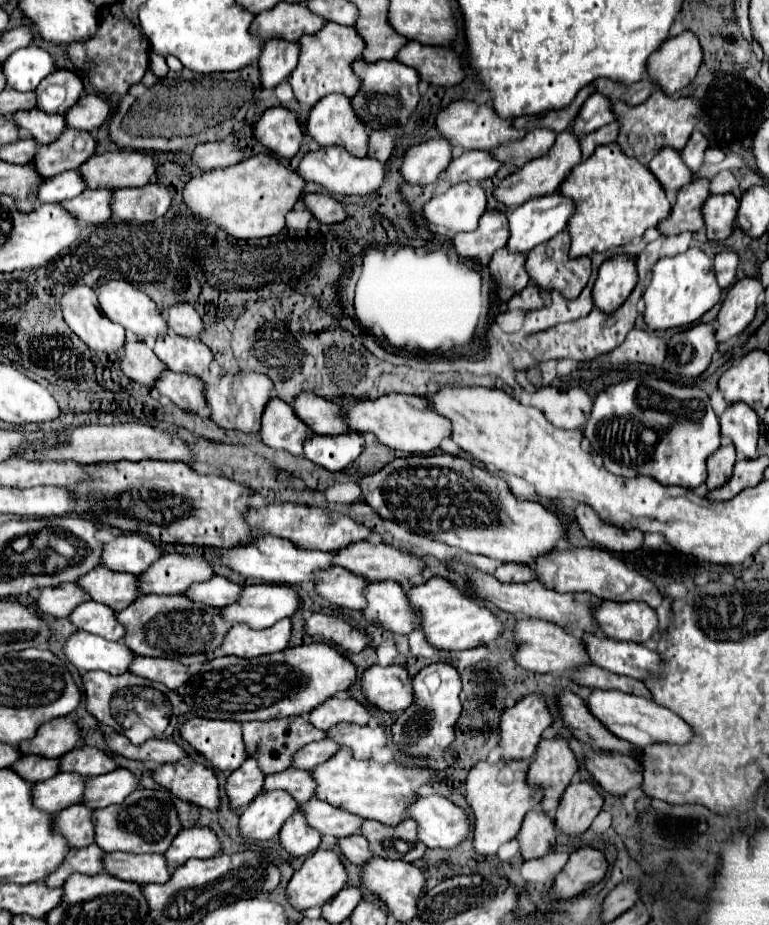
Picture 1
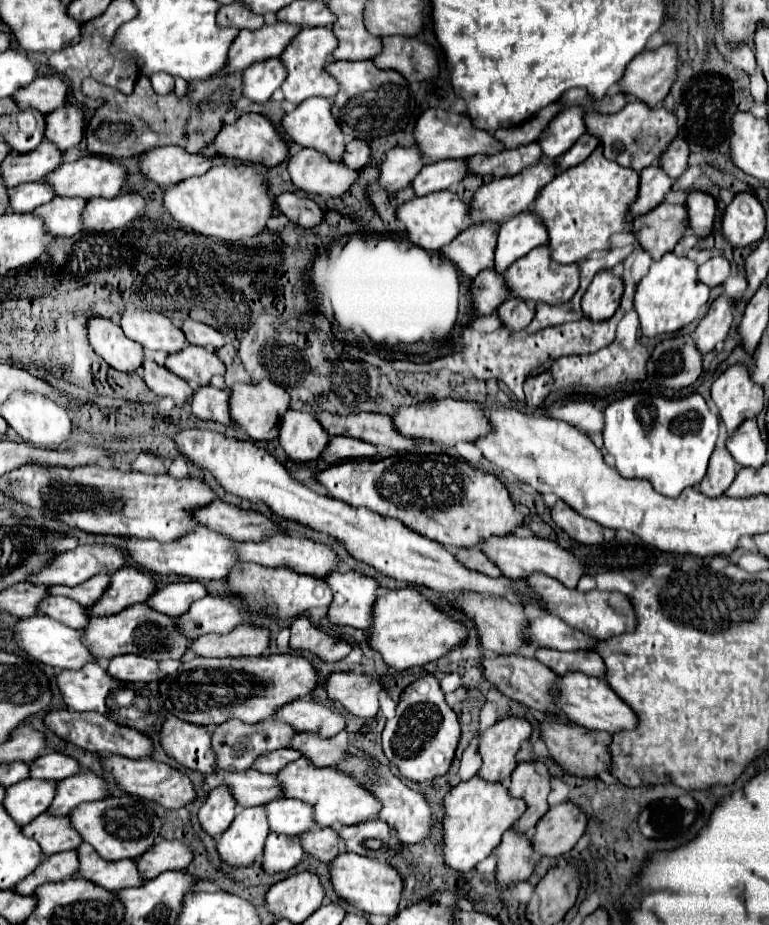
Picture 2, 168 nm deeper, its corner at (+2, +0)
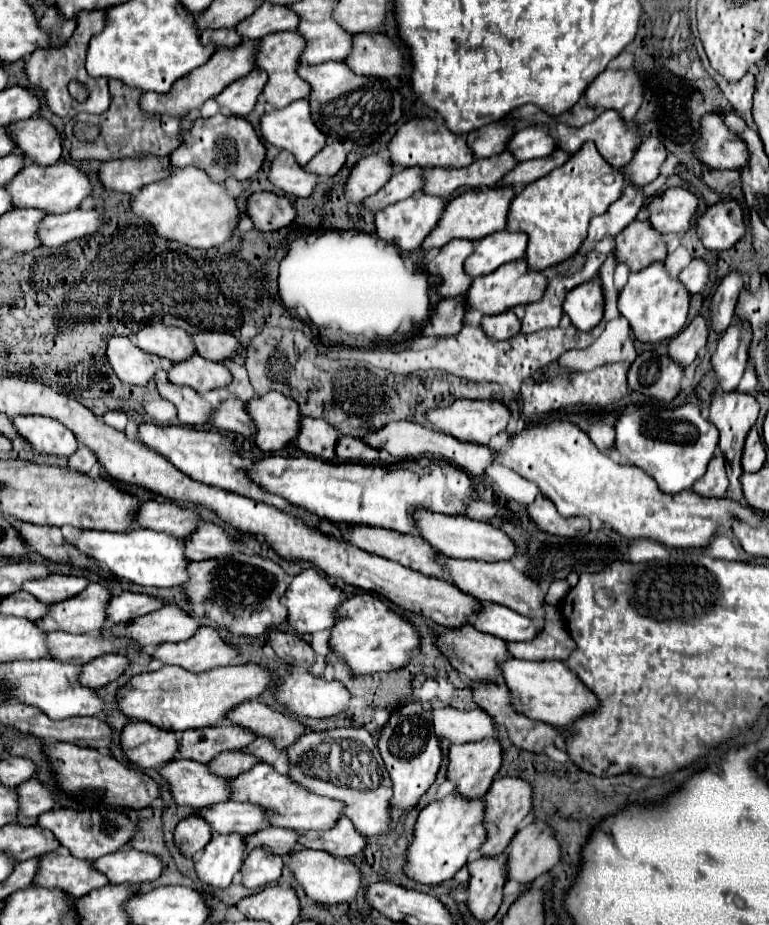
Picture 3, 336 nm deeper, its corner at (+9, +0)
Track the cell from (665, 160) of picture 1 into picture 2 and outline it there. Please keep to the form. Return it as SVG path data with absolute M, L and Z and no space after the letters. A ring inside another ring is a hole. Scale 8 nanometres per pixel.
M646 167L640 171L640 187L634 205L630 205L630 219L658 207L664 195L672 189L672 179L660 167Z

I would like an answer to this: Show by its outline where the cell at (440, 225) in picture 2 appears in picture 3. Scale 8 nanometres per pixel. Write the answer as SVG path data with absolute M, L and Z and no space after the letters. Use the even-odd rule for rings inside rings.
M417 193L409 199L403 199L399 203L387 205L385 209L377 211L377 215L375 215L377 235L405 251L415 251L421 247L425 237L439 225L443 211L445 211L445 201L441 197L429 195L429 193Z

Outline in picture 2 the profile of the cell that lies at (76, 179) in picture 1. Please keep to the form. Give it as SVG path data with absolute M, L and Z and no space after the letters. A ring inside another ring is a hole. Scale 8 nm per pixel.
M38 181L38 183L22 183L10 189L10 209L14 213L32 213L38 205L54 199L54 191Z

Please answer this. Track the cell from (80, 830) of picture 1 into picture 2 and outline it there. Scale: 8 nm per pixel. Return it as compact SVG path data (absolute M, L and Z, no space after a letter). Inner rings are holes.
M42 813L24 825L22 833L38 841L44 855L70 851L82 843L82 837L72 829L68 817L52 817L48 813Z

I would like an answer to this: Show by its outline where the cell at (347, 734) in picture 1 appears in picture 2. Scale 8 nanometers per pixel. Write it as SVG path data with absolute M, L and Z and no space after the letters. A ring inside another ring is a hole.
M312 733L294 735L290 747L302 753L302 757L306 757L316 767L328 767L346 757L346 747L338 747L330 739L320 739Z

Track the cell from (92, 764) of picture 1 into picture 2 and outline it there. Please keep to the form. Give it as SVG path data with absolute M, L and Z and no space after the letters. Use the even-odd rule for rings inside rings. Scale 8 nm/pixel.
M46 753L30 763L30 777L44 781L60 781L70 775L76 775L80 765L62 753Z

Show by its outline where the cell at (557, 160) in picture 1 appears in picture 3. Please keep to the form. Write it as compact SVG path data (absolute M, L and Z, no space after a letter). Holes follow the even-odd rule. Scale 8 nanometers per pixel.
M499 185L491 189L477 189L477 191L467 191L453 201L447 203L447 209L443 213L443 221L439 221L439 229L423 241L423 249L439 249L451 239L469 239L469 241L479 241L485 235L491 235L493 231L499 231L507 225L507 213L509 205L515 197L515 187L513 185Z

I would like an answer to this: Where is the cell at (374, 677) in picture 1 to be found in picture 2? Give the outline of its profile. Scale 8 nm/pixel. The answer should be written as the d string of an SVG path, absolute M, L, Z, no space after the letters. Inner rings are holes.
M330 673L326 683L330 701L340 703L348 713L368 719L378 713L380 681L364 673Z

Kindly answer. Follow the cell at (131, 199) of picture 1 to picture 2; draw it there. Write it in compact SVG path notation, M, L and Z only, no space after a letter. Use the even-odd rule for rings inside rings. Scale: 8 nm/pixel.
M122 193L114 199L90 199L86 203L86 231L108 233L124 227L144 211L138 193Z

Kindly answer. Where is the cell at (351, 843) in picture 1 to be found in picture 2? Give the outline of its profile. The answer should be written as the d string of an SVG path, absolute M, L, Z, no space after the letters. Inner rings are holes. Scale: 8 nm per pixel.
M324 827L324 829L310 829L310 833L302 833L300 837L300 845L304 849L304 853L330 863L334 861L334 857L338 853L342 853L342 845L340 845L340 837L334 829Z

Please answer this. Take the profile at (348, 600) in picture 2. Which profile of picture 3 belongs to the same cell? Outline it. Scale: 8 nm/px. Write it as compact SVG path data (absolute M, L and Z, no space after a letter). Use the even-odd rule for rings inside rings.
M305 569L297 577L293 577L293 581L287 587L287 593L283 597L283 603L289 609L287 621L297 633L317 633L317 631L331 629L341 619L337 609L343 601L345 601L345 591L341 587L329 583L327 575L317 569Z

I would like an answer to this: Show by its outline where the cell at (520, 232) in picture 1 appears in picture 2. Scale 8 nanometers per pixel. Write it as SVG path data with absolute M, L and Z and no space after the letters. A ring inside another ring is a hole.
M524 211L500 225L496 245L496 271L506 271L516 259L530 253L534 247L546 245L548 235L544 225L534 217L532 211Z

